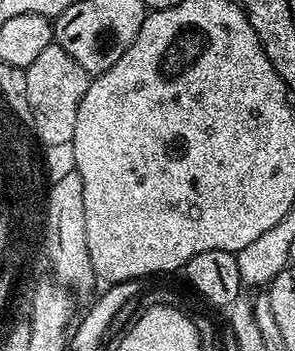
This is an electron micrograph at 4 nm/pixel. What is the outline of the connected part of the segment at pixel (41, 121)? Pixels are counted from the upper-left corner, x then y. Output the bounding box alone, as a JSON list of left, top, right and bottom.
[26,44,92,149]

